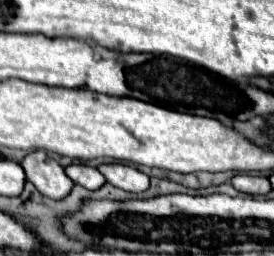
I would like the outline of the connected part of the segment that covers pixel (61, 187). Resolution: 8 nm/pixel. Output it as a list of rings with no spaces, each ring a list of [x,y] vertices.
[[[34,151],[34,153],[28,153],[22,161],[20,161],[24,173],[26,173],[26,179],[30,183],[34,183],[34,187],[44,195],[44,197],[50,197],[50,199],[64,199],[74,183],[70,177],[66,177],[64,173],[64,167],[54,161],[52,157],[48,157],[44,151]]]

